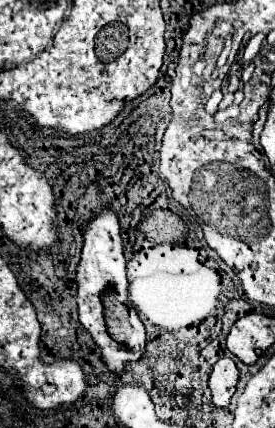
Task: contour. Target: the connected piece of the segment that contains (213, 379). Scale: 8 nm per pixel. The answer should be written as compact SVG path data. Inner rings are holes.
M219 359L213 365L213 371L209 375L209 389L211 389L211 403L215 407L229 407L229 401L235 393L239 369L233 363L233 359Z

